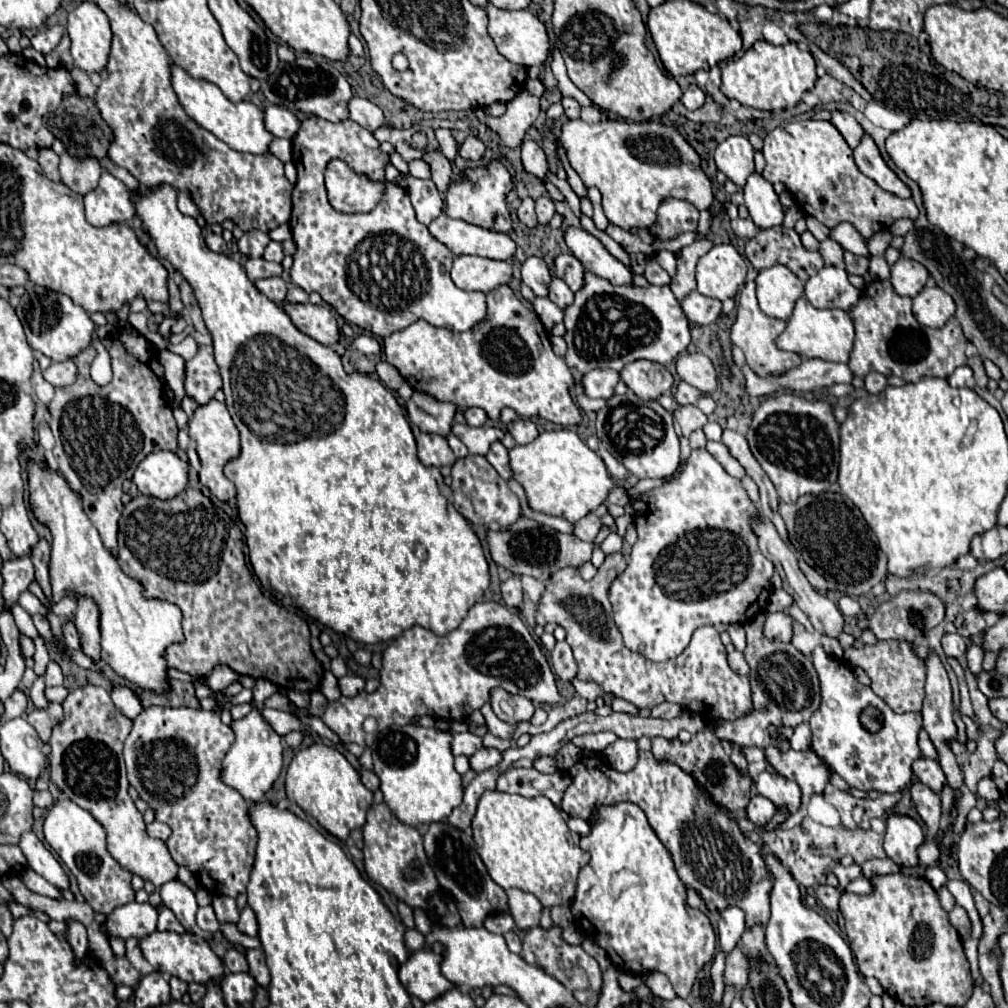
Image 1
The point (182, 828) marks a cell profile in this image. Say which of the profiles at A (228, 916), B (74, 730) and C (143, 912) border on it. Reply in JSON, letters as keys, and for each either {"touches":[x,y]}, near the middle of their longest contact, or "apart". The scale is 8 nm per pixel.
{"A":{"touches":[224,894]},"B":{"touches":[122,753]},"C":"apart"}

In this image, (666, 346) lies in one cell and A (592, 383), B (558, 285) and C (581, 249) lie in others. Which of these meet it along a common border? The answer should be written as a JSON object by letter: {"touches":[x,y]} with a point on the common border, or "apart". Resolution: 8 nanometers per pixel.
{"A":{"touches":[592,370]},"B":{"touches":[572,302]},"C":{"touches":[606,279]}}

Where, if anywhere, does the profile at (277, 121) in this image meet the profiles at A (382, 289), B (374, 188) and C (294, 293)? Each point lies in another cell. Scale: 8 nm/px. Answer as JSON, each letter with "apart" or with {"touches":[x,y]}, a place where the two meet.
{"A":{"touches":[297,131]},"B":"apart","C":"apart"}

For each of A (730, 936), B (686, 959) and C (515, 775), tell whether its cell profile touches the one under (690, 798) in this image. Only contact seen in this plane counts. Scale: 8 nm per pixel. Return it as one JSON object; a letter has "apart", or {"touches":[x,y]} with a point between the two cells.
{"A":{"touches":[739,908]},"B":{"touches":[651,828]},"C":{"touches":[566,788]}}

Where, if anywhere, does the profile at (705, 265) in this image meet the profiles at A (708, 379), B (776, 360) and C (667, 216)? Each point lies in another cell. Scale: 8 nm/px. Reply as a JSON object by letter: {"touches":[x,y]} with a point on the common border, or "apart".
{"A":"apart","B":{"touches":[740,288]},"C":"apart"}

